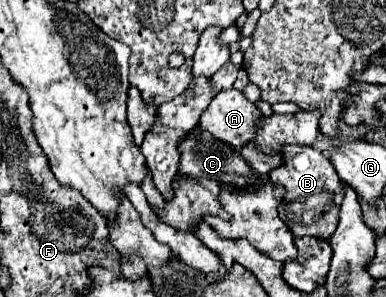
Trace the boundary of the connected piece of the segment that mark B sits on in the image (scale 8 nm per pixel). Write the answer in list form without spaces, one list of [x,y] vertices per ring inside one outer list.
[[[283,145],[281,147],[283,165],[269,173],[275,185],[285,187],[285,197],[279,203],[281,221],[293,231],[295,237],[323,237],[329,239],[339,223],[339,205],[345,193],[345,185],[337,177],[333,165],[325,153],[307,145]]]

